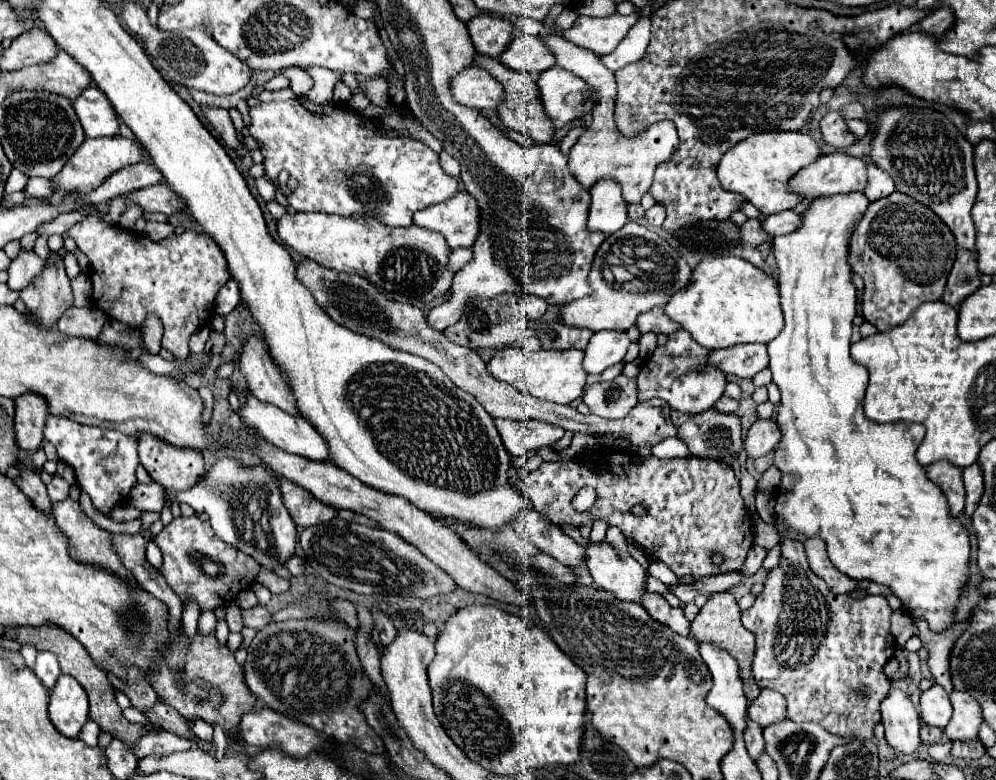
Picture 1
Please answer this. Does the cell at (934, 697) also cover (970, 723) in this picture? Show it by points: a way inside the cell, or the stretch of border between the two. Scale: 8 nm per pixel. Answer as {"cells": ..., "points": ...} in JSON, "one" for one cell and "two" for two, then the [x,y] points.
{"cells":"two","points":[[945,730],[946,726],[949,724],[949,721],[952,719],[953,716],[953,706],[949,699],[949,693]]}

